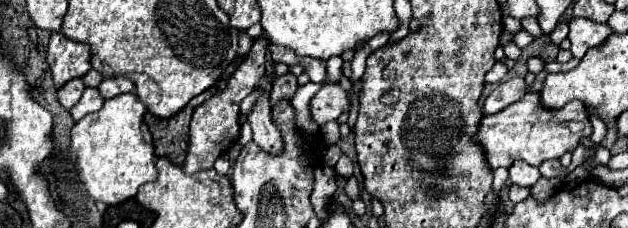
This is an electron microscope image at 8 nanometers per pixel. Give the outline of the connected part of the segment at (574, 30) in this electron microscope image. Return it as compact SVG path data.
M573 18L569 22L569 40L571 40L571 54L575 58L583 58L583 54L605 42L605 38L611 34L611 28L607 24L597 24L587 18Z

